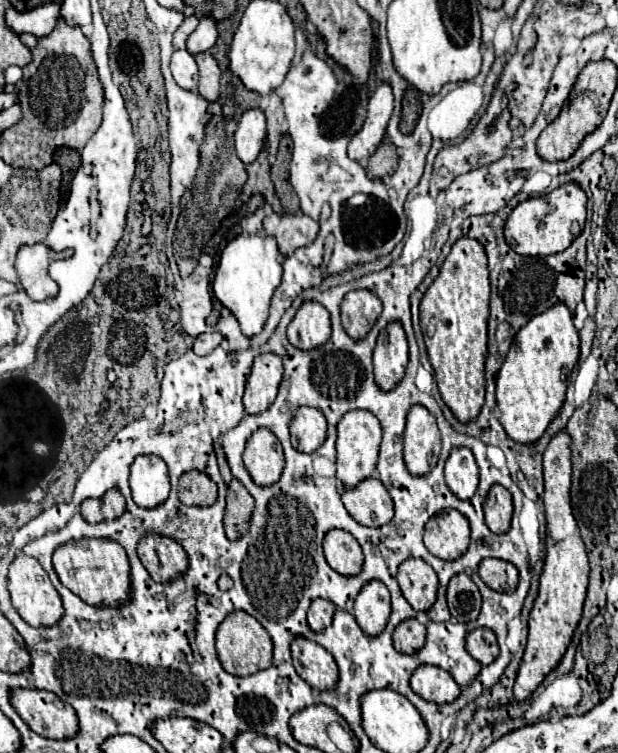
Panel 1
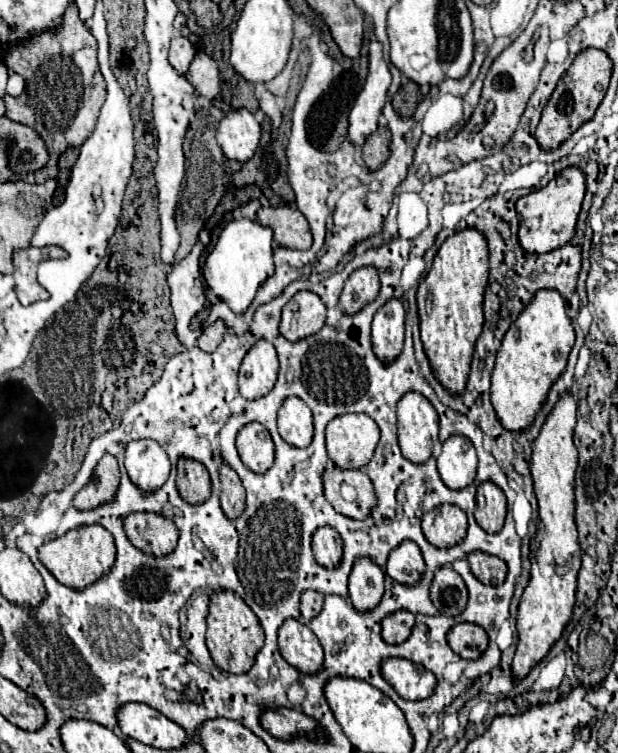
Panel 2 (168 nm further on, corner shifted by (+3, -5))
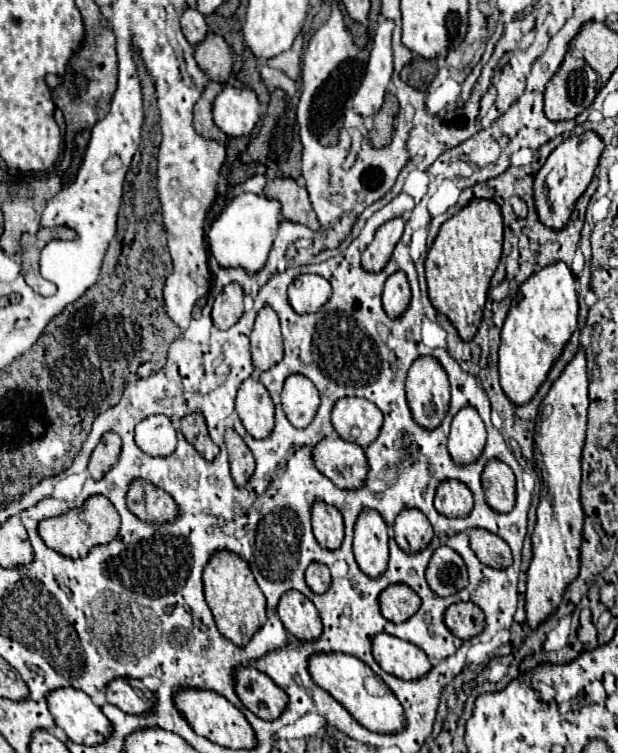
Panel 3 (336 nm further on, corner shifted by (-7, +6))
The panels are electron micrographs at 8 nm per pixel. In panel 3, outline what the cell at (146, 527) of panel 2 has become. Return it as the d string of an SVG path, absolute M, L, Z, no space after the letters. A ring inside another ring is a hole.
M137 479L131 483L127 493L129 511L147 523L167 523L179 517L179 505L163 489Z

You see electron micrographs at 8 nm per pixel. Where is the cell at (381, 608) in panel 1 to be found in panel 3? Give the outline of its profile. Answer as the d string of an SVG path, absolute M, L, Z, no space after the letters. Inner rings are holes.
M361 513L355 523L355 539L353 539L353 553L359 569L367 577L381 577L387 571L389 561L389 527L385 525L383 517L373 513Z

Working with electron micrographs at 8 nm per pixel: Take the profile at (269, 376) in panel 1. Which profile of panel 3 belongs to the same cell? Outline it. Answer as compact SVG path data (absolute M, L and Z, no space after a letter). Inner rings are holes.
M265 307L251 331L251 361L257 373L271 369L283 359L283 337L279 317L271 307Z

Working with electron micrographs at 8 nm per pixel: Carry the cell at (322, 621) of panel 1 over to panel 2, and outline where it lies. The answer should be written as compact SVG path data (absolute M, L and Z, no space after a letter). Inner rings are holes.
M305 590L301 594L301 620L305 624L309 624L309 620L321 612L321 608L323 608L323 594L321 592Z

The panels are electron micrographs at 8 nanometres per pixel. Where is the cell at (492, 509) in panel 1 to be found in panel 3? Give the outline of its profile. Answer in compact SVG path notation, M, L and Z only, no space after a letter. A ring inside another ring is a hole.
M489 461L481 475L485 501L497 513L509 513L515 507L515 475L509 465Z

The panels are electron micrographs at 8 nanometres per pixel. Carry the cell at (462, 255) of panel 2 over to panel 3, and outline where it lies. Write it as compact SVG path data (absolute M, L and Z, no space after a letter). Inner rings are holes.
M473 199L465 209L441 225L437 239L429 249L425 261L429 299L433 307L453 323L463 341L471 341L481 325L489 281L499 265L501 247L503 219L499 205L487 199Z

